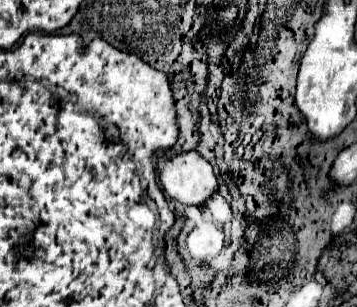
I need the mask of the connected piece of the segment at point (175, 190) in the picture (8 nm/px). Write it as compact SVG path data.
M198 151L160 157L156 165L166 195L184 205L200 207L218 189L212 165Z

